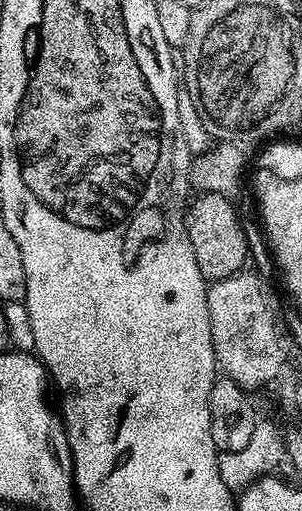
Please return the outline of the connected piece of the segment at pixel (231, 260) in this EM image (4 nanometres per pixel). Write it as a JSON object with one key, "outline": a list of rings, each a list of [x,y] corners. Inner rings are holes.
{"outline":[[[204,192],[196,196],[190,201],[185,213],[187,234],[200,273],[207,282],[216,282],[244,269],[249,252],[247,236],[228,197],[217,192]]]}

